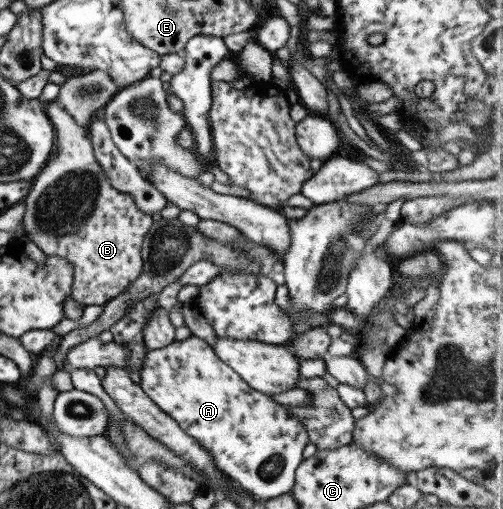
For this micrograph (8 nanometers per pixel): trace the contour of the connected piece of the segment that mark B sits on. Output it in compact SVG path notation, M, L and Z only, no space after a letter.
M58 101L44 102L44 112L55 128L56 146L45 165L32 179L30 192L23 198L25 213L23 228L27 237L37 244L47 256L65 258L73 266L71 297L80 305L105 306L111 298L116 298L143 269L141 250L143 240L153 225L152 217L135 205L129 194L116 190L105 177L100 163L96 160L92 141L86 127L81 127L72 116L60 106Z

